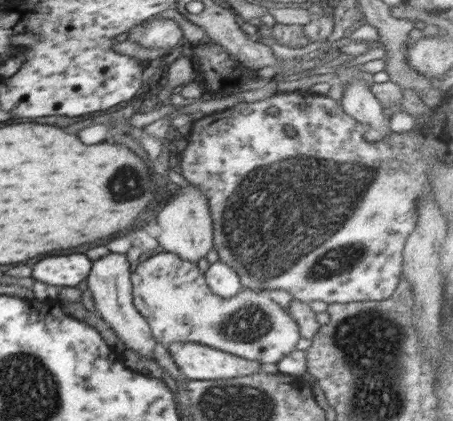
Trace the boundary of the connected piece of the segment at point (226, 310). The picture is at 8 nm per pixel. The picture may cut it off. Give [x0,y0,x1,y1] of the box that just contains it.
[131,251,301,363]

